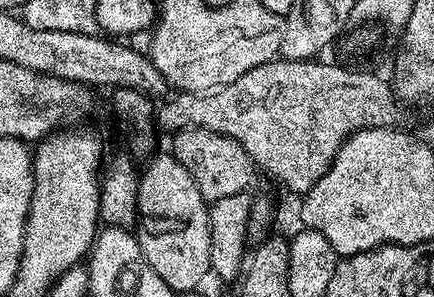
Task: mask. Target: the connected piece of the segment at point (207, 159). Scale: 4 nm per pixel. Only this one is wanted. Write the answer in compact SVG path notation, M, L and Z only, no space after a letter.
M188 127L184 131L175 132L176 139L170 147L171 154L194 177L194 185L198 185L198 193L202 193L205 203L211 205L214 201L234 197L238 193L249 190L258 176L258 168L253 163L246 149L234 141L234 137L226 137L222 133L214 133L205 127Z

